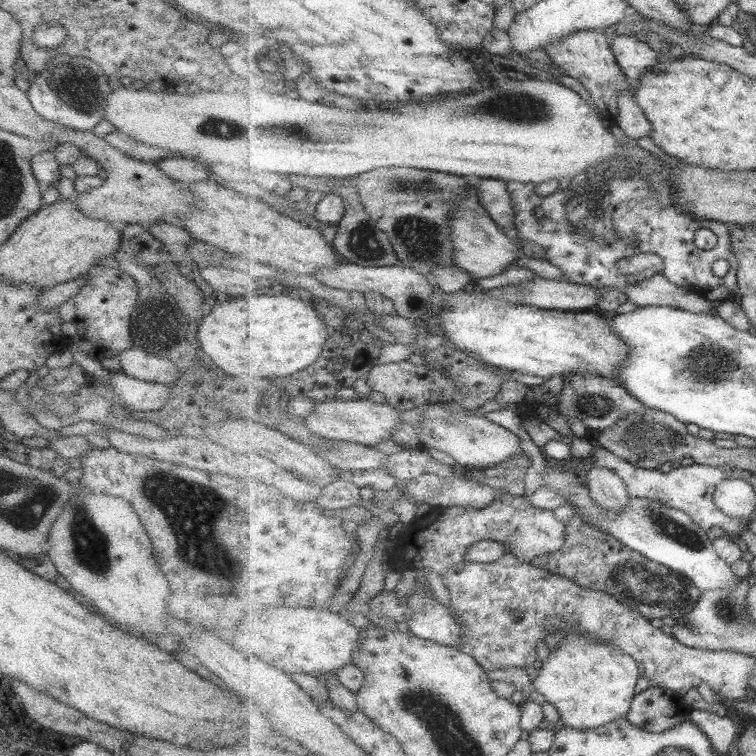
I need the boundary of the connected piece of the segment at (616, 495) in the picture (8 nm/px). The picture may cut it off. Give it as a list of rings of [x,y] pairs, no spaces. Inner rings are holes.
[[[595,466],[588,472],[587,478],[593,497],[602,508],[610,511],[613,517],[619,515],[629,505],[632,494],[626,481],[617,472]]]

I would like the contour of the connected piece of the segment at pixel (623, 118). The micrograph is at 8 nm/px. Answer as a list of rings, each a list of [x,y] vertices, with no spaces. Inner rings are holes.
[[[620,91],[618,102],[620,106],[618,126],[626,130],[632,138],[650,137],[653,124],[642,105],[637,101],[637,97],[628,91]]]

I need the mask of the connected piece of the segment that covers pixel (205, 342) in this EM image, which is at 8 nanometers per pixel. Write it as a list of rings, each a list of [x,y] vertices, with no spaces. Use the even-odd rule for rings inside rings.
[[[260,296],[260,298],[227,298],[226,304],[214,306],[212,314],[200,324],[200,352],[210,354],[214,364],[226,374],[260,376],[296,374],[320,360],[330,338],[324,318],[304,300],[290,296]]]

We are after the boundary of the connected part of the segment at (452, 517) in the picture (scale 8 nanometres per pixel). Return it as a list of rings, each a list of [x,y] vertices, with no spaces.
[[[507,493],[486,509],[434,506],[427,515],[417,517],[411,525],[406,526],[404,533],[396,540],[395,550],[391,554],[394,568],[400,567],[401,572],[411,568],[416,572],[416,588],[400,598],[395,589],[391,592],[382,591],[369,602],[371,610],[375,614],[388,616],[384,618],[384,624],[410,622],[415,616],[411,596],[415,592],[421,592],[425,586],[430,587],[428,574],[437,573],[445,578],[452,569],[467,562],[472,546],[483,540],[504,542],[518,558],[532,563],[545,554],[558,552],[566,544],[567,538],[567,523],[558,520],[552,509],[536,508],[526,500],[525,495],[514,496]]]

